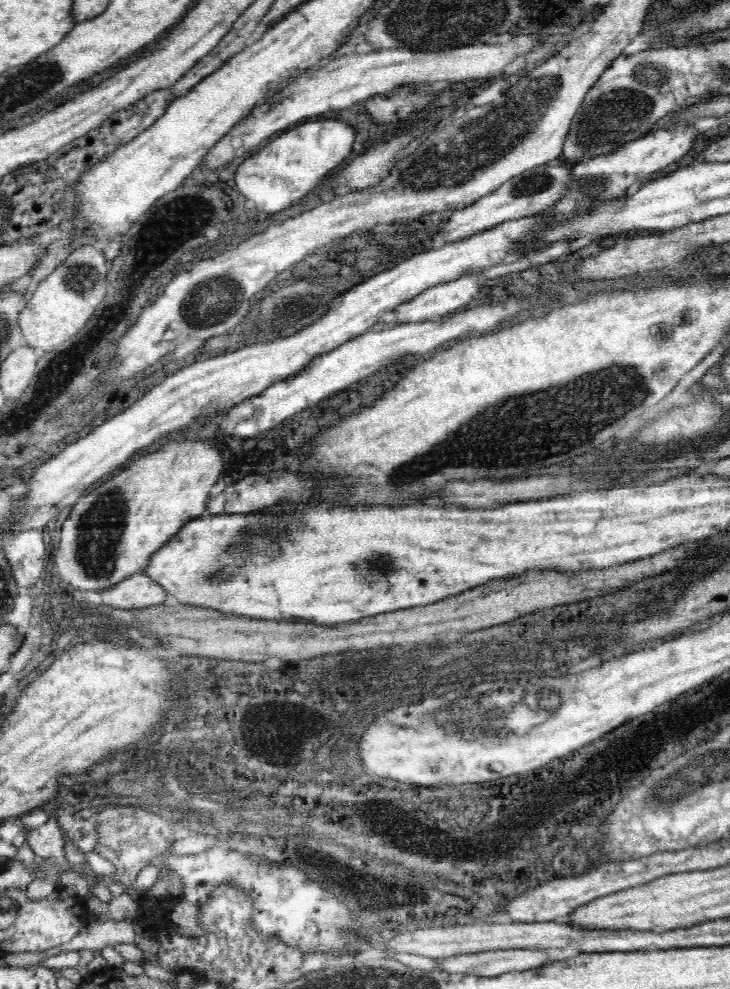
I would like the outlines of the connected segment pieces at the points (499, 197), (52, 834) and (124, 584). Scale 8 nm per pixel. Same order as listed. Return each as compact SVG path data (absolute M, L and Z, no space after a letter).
M551 163L538 166L516 175L514 178L499 186L494 192L479 198L470 206L453 211L448 220L438 222L436 236L433 242L438 243L458 242L468 236L474 236L484 230L490 230L492 226L506 222L506 220L520 220L528 216L538 215L539 212L549 209L558 202L563 194L570 189L571 164Z
M51 814L47 823L32 829L26 837L25 847L33 850L40 860L55 858L58 864L64 864L64 833L58 825L57 815Z
M143 572L96 592L92 598L109 608L131 610L162 604L167 592Z

